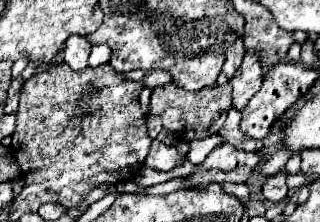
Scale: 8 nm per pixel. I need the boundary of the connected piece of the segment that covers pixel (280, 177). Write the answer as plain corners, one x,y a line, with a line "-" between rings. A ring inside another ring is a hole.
280,172
280,174
274,174
272,178
268,178
262,186
262,194
266,200
270,202
280,202
286,198
286,192
288,192
288,186
286,186
286,174

